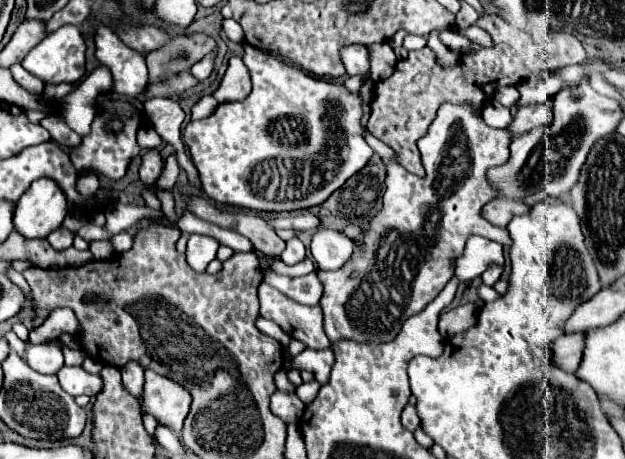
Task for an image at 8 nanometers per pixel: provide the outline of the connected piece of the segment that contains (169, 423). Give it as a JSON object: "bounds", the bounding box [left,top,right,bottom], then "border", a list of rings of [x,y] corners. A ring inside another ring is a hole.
{"bounds":[137,369,189,431],"border":[[[146,369],[143,393],[137,399],[141,415],[153,415],[155,421],[167,429],[181,431],[183,419],[189,413],[189,393],[167,377]]]}

